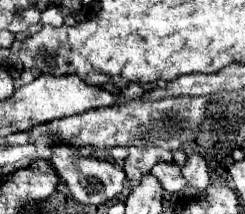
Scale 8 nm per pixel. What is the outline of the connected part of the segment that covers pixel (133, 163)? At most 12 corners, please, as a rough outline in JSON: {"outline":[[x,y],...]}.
{"outline":[[130,146],[124,172],[140,180],[158,160],[172,160],[158,146]]}

